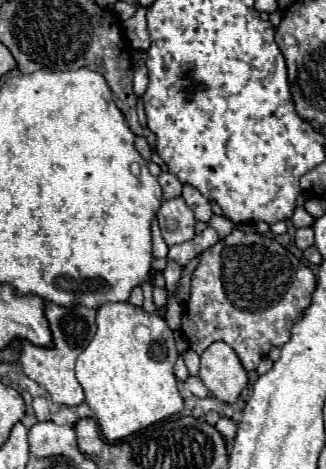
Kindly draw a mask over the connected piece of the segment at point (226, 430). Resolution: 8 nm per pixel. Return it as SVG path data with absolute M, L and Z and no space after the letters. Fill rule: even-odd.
M223 416L223 418L217 422L215 428L225 436L227 442L231 442L233 436L235 436L235 432L237 432L237 424L235 424L235 420L231 420L231 418L227 418L227 416Z

